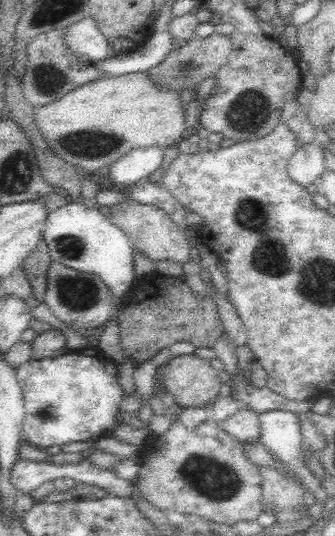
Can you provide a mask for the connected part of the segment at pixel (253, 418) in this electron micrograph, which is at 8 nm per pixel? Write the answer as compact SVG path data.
M242 407L236 414L222 425L222 429L238 442L254 444L261 436L258 413L247 407Z

